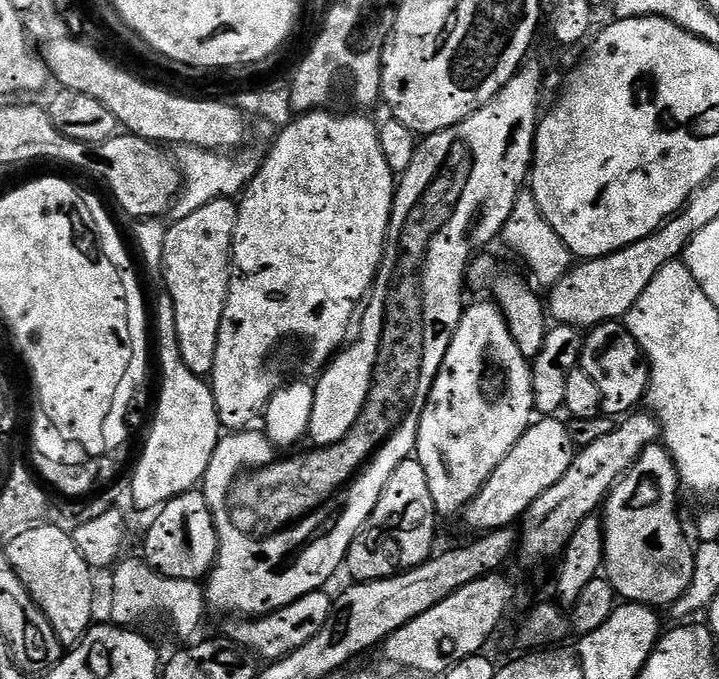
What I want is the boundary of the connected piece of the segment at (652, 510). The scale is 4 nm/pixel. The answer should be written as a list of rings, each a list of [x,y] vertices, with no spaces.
[[[659,443],[642,450],[631,468],[620,477],[619,482],[608,493],[602,505],[604,525],[603,575],[612,583],[617,597],[634,604],[649,606],[671,606],[686,589],[692,585],[692,575],[696,565],[693,545],[688,545],[680,516],[676,513],[676,495],[682,492],[680,476],[676,473],[676,463],[668,455],[667,448]]]

